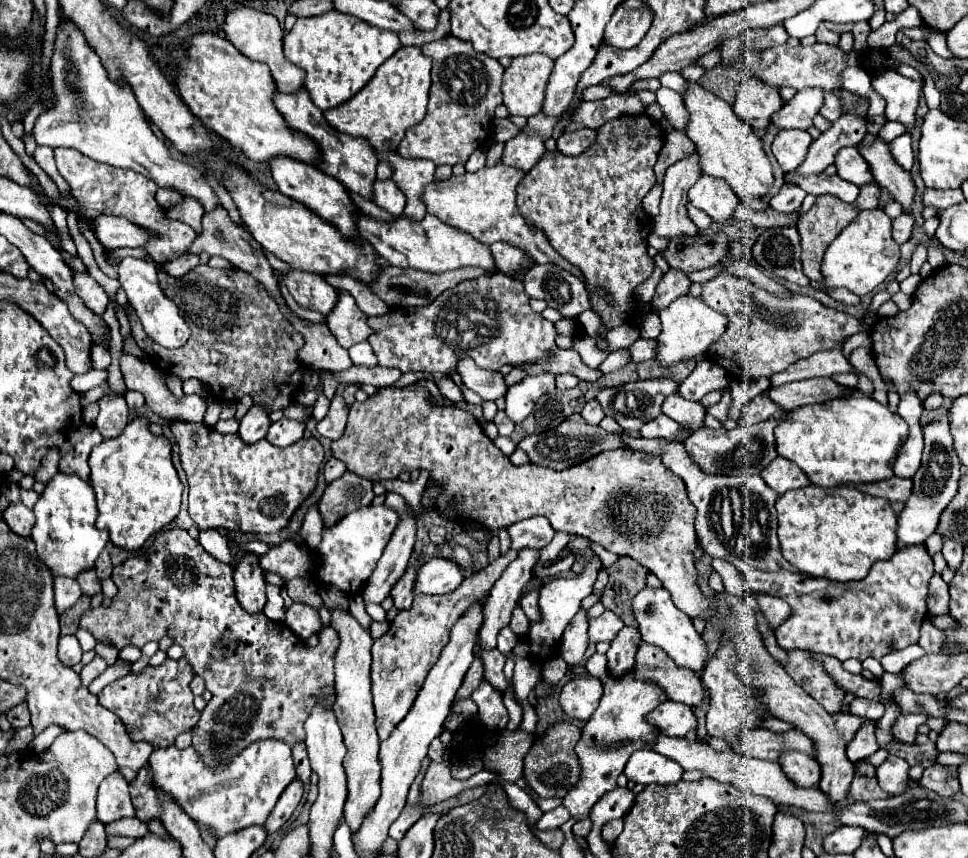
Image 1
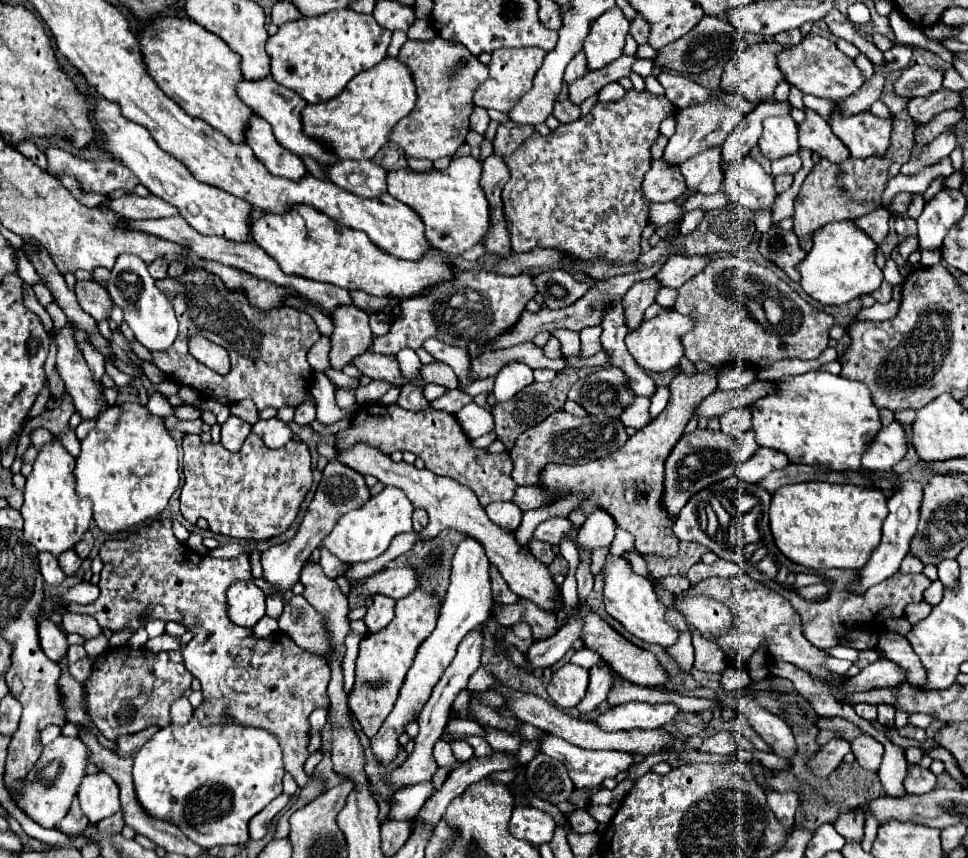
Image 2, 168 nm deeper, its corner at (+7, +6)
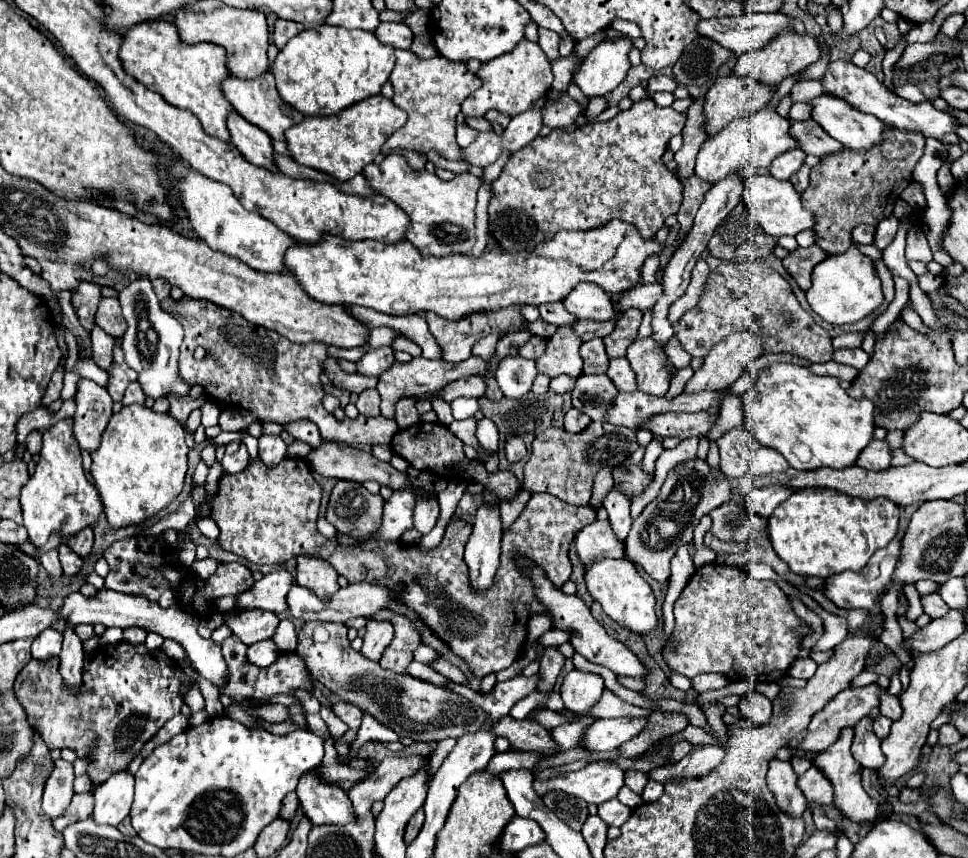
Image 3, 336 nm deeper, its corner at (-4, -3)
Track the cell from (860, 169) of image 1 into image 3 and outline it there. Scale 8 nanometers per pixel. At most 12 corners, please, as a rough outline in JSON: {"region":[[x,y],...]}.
{"region":[[813,119],[793,121],[791,135],[809,155],[825,157],[845,147]]}

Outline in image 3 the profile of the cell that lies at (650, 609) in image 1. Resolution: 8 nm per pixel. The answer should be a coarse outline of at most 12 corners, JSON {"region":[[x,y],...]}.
{"region":[[631,561],[587,569],[587,589],[623,629],[659,629],[655,595]]}

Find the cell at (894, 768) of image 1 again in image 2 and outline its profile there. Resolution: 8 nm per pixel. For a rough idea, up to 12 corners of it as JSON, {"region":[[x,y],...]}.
{"region":[[868,734],[850,740],[856,762],[876,772],[884,746]]}

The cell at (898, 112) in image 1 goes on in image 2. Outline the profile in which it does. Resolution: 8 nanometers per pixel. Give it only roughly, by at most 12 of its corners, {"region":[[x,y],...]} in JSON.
{"region":[[910,66],[896,80],[900,96],[942,88],[942,70]]}

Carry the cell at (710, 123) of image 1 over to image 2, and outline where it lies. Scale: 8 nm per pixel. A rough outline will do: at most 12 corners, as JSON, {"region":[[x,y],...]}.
{"region":[[746,156],[724,174],[738,206],[772,210],[774,178]]}

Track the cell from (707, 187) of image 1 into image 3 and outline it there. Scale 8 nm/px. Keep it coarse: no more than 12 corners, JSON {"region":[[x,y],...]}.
{"region":[[761,109],[709,137],[695,175],[717,183],[797,149],[789,119]]}

